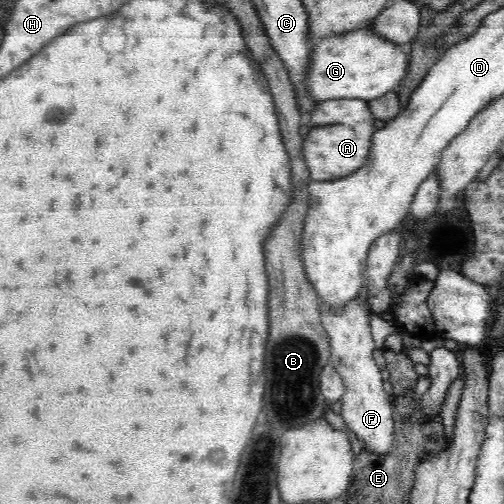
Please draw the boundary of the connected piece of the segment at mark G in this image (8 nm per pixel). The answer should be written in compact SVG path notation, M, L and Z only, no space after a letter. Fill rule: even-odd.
M370 27L314 40L306 89L315 101L332 99L374 100L402 84L409 74L411 54L408 47L392 43Z

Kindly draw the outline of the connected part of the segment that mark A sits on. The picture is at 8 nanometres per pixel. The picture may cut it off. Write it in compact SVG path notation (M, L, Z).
M371 121L358 122L352 126L347 124L311 126L303 144L309 176L314 181L327 182L344 178L362 168L368 160L368 152L372 148L372 134L376 130Z

